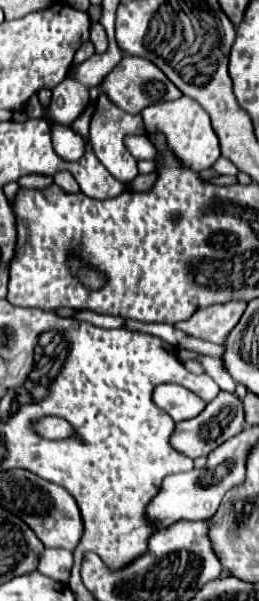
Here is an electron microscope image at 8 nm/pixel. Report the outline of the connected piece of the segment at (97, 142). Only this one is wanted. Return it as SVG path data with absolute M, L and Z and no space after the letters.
M105 94L99 95L95 107L95 119L91 119L91 127L89 127L89 137L95 149L97 159L101 161L101 165L121 183L131 183L137 175L137 161L135 157L125 149L123 145L123 137L125 133L143 133L143 121L141 115L129 115L123 109L119 109L117 105L113 105Z

